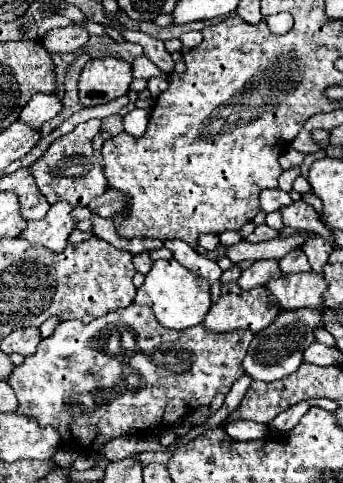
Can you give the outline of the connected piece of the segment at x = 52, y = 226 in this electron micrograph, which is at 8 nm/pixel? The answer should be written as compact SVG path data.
M65 202L51 204L47 216L41 220L29 220L27 230L21 236L31 244L41 244L53 252L63 252L69 234L77 228L77 220L71 216L73 208L73 204Z

